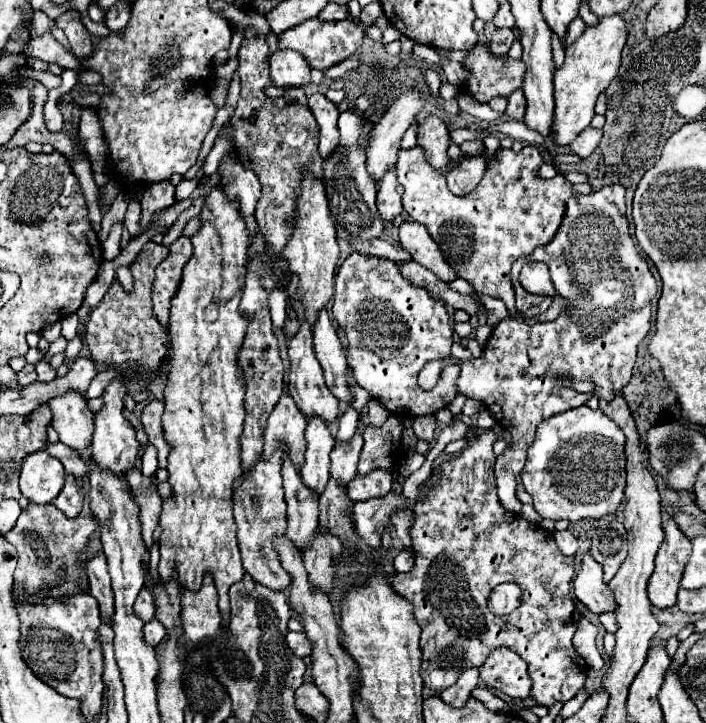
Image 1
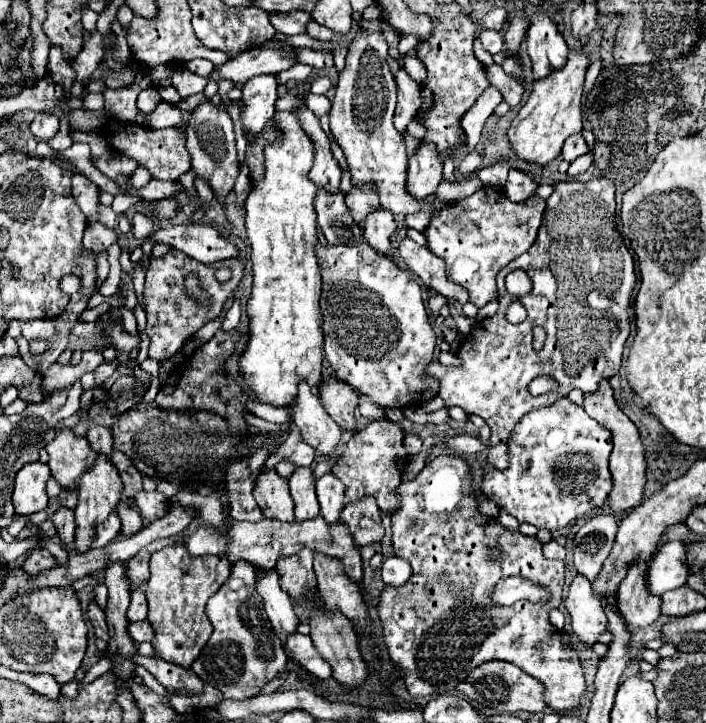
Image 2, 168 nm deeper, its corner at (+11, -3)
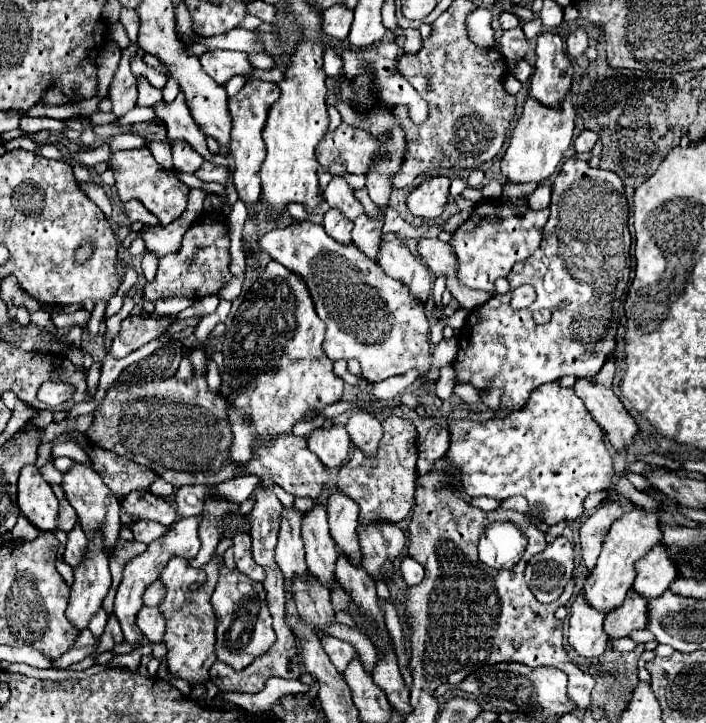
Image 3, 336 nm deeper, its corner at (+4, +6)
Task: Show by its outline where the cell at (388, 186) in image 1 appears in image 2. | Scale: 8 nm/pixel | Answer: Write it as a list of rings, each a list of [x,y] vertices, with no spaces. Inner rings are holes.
[[[376,208],[364,220],[364,238],[372,244],[380,254],[390,256],[390,236],[396,230],[394,216],[386,208]]]

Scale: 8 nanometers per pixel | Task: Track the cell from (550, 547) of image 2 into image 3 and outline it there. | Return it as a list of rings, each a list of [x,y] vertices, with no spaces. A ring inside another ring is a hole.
[[[555,537],[555,541],[547,543],[545,551],[528,562],[525,581],[541,603],[551,603],[563,593],[573,577],[573,569],[573,545],[565,537]]]

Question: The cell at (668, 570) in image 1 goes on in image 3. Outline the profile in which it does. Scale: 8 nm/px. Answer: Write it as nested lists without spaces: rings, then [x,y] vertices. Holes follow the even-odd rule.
[[[631,589],[627,593],[623,605],[619,609],[615,609],[615,613],[607,613],[607,617],[605,617],[603,629],[609,637],[609,641],[629,637],[631,631],[635,631],[635,629],[645,629],[647,627],[647,613],[643,613],[645,607],[647,607],[647,599],[639,597],[639,593],[635,593]]]

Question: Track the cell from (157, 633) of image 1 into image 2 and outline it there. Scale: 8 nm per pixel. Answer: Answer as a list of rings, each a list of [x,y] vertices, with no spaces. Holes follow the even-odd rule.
[[[144,620],[144,622],[130,622],[128,624],[128,632],[130,632],[130,636],[134,638],[136,644],[152,642],[152,638],[154,638],[154,628],[152,628],[152,624],[148,620]]]

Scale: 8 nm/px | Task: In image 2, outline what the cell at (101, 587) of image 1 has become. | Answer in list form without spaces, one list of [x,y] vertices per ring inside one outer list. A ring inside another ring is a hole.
[[[92,600],[88,604],[88,612],[86,612],[92,628],[94,628],[94,634],[104,638],[108,642],[108,626],[106,626],[106,620],[104,620],[104,610],[96,604],[96,600]]]

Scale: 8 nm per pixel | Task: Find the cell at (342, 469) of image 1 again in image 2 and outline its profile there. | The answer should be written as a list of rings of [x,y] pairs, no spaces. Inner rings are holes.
[[[326,472],[316,482],[316,494],[320,502],[320,514],[326,518],[326,522],[338,522],[340,510],[348,502],[344,496],[344,484],[332,472]]]

